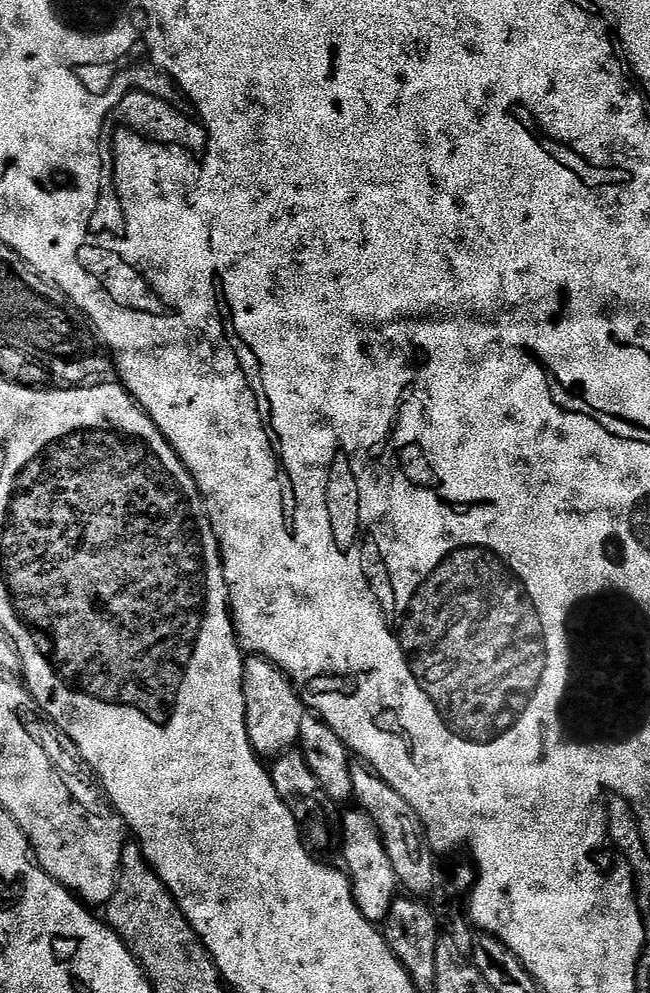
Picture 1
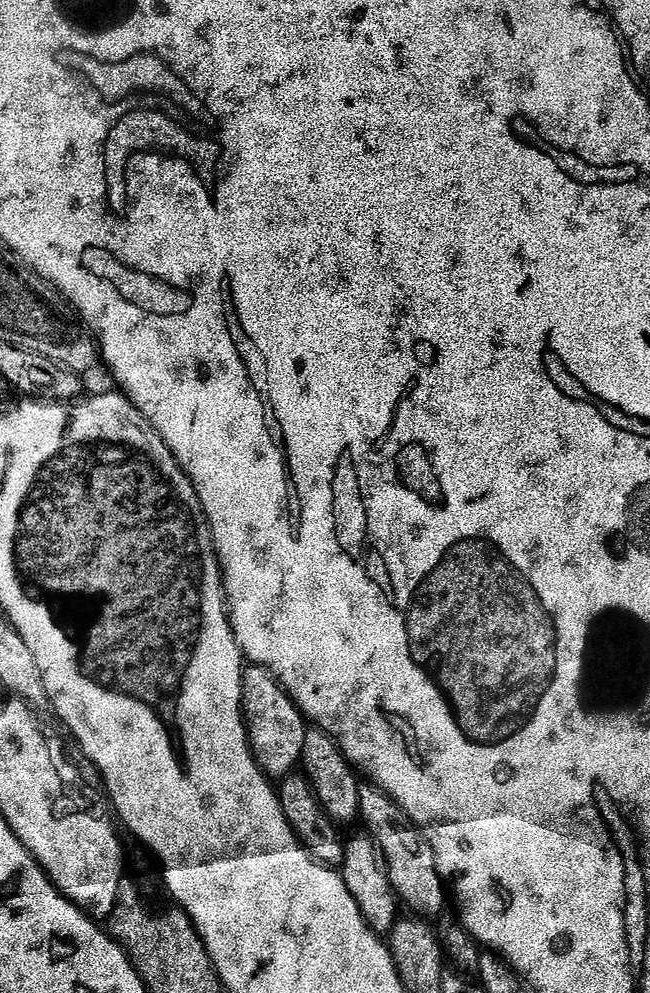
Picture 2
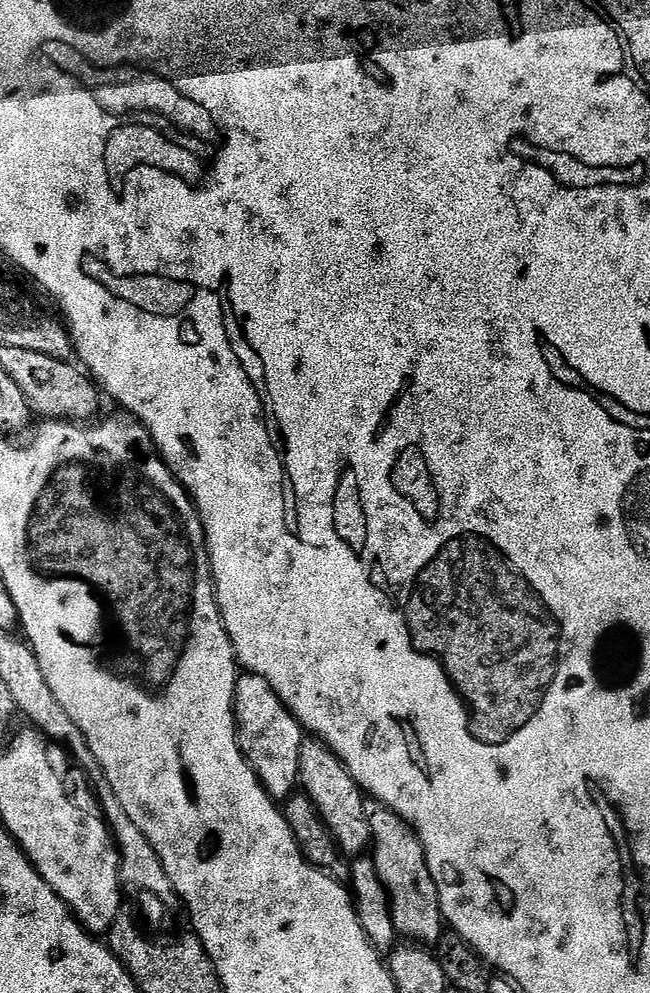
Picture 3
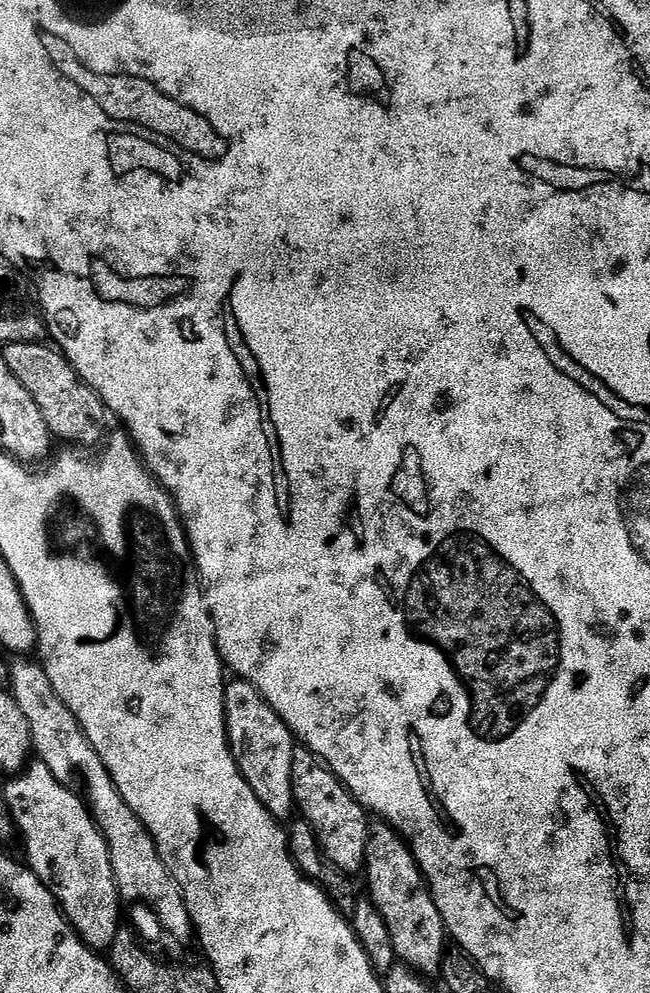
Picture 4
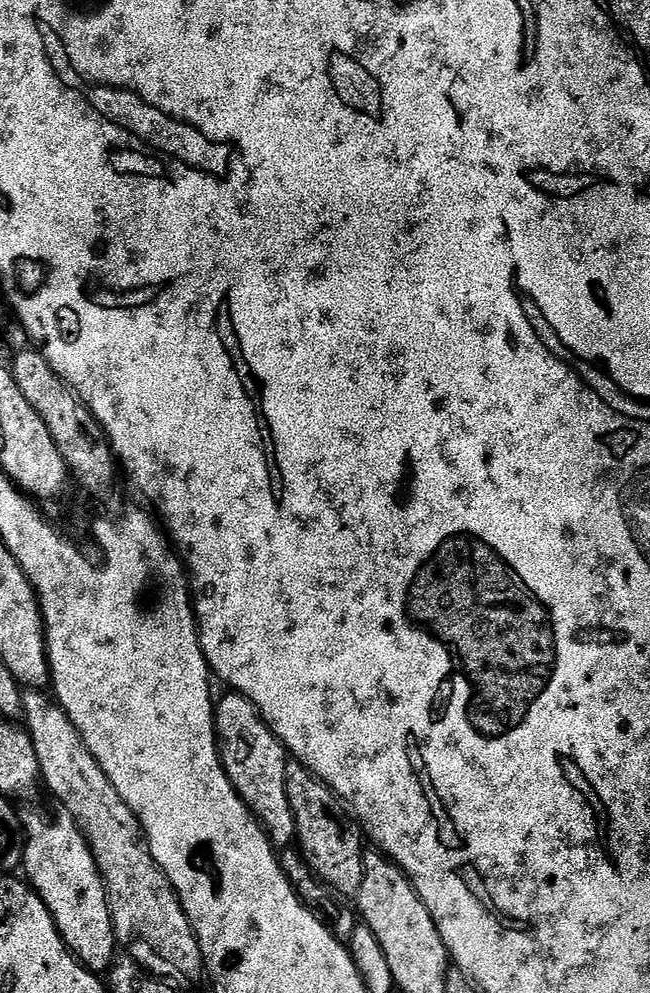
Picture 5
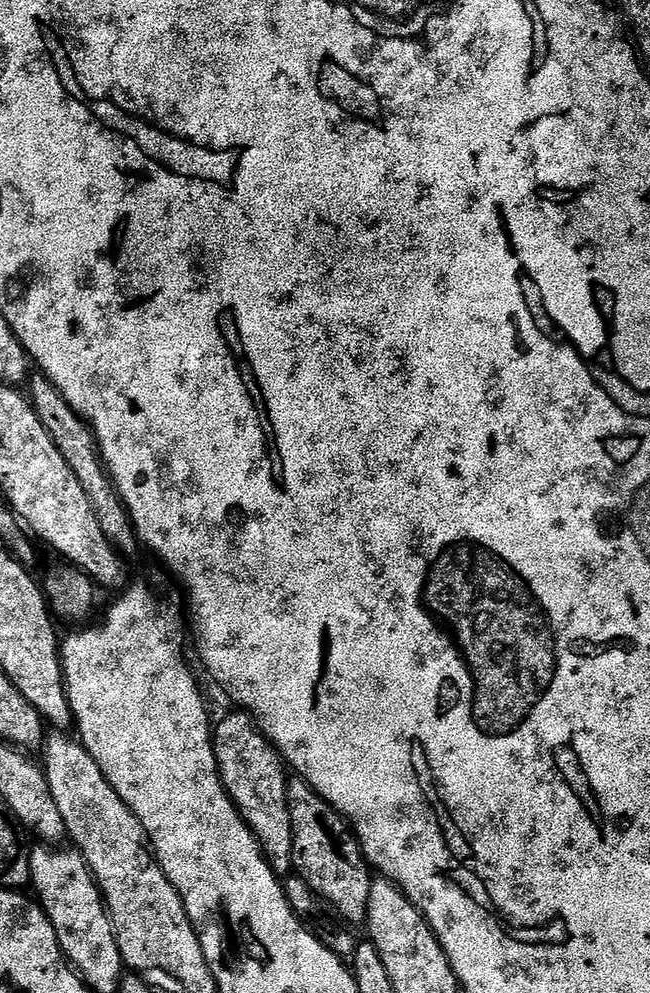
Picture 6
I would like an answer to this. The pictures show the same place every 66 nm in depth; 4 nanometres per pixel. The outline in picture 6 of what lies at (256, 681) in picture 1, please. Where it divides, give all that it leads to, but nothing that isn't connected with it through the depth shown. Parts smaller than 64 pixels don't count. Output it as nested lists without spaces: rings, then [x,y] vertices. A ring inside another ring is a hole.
[[[232,710],[229,716],[224,716],[214,724],[212,733],[212,745],[214,754],[218,762],[220,771],[220,781],[224,783],[224,788],[228,792],[228,797],[234,802],[236,809],[240,811],[240,816],[250,826],[250,830],[255,834],[260,849],[268,860],[268,865],[274,869],[277,876],[287,878],[293,875],[292,855],[294,854],[294,830],[290,826],[290,810],[286,802],[288,793],[289,777],[284,776],[286,765],[275,746],[264,736],[264,731],[259,728],[256,721],[243,710]]]

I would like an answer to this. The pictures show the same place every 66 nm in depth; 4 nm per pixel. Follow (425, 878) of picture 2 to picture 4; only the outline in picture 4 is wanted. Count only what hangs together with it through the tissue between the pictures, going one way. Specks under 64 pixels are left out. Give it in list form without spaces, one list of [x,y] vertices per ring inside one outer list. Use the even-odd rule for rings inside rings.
[[[383,822],[373,823],[369,827],[366,850],[368,853],[362,876],[368,879],[367,895],[388,927],[397,961],[425,977],[435,977],[446,955],[446,933],[442,914],[438,914],[438,906],[428,890],[428,881],[421,874],[414,854],[396,830]]]

